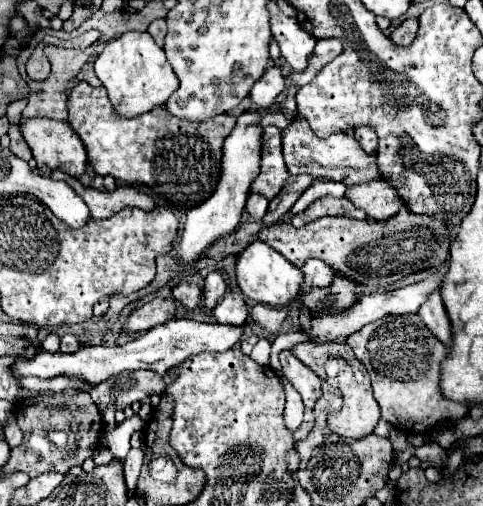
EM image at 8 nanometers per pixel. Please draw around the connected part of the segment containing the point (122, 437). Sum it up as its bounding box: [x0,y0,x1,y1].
[104,416,144,460]

